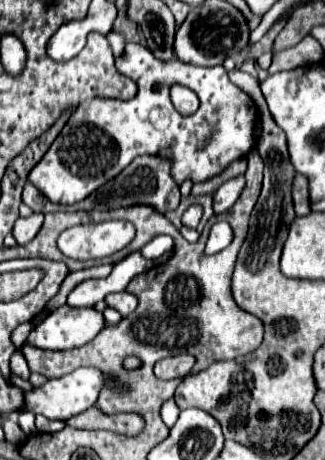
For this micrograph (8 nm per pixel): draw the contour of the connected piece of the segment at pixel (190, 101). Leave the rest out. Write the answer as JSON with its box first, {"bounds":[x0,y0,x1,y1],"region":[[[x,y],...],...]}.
{"bounds":[170,84,200,114],"region":[[[174,84],[170,86],[170,98],[172,98],[172,104],[174,108],[180,112],[180,114],[194,114],[200,106],[200,100],[198,96],[186,88],[186,86],[180,86],[180,84]]]}

